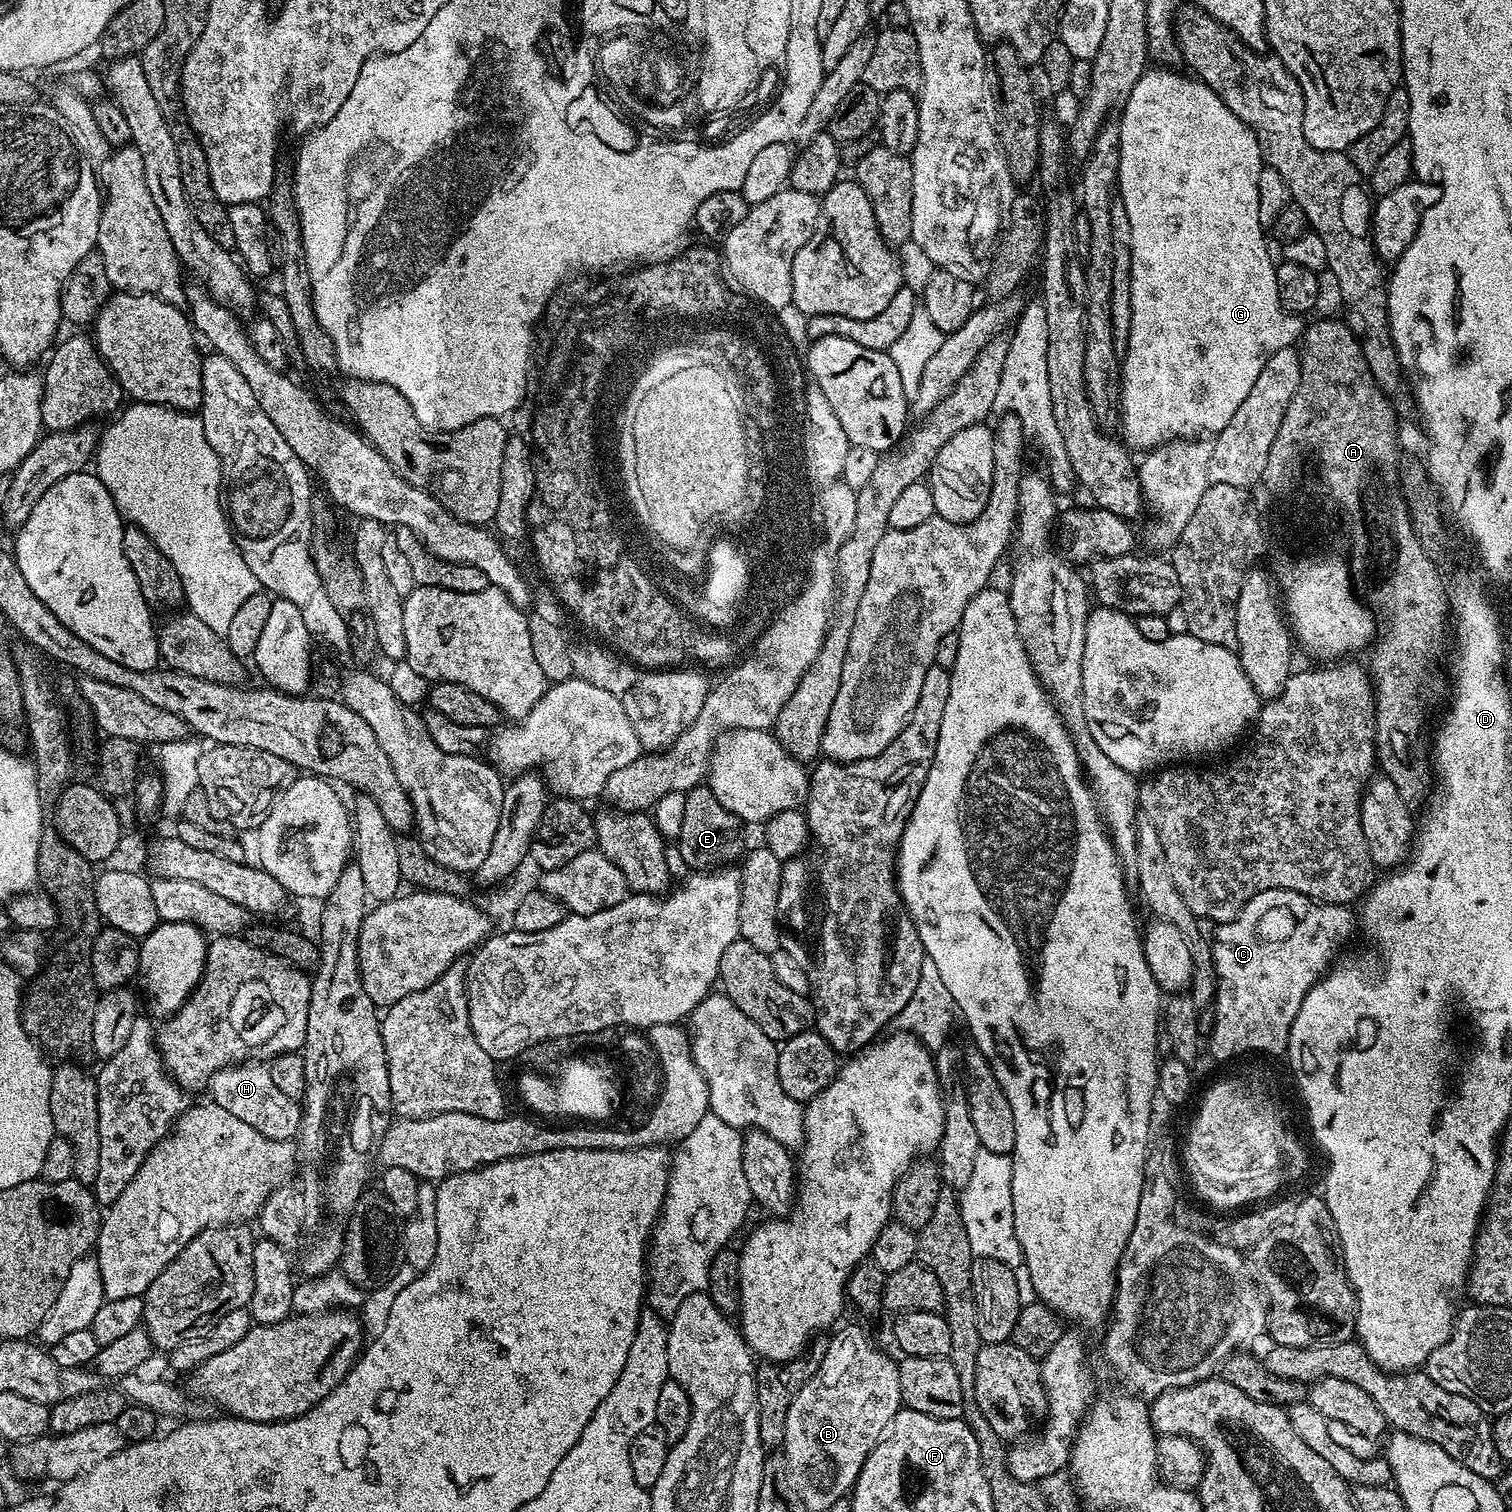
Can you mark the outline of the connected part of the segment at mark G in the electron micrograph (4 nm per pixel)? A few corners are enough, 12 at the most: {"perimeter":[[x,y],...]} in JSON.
{"perimeter":[[1168,66],[1125,101],[1129,449],[1234,418],[1286,322],[1258,138]]}

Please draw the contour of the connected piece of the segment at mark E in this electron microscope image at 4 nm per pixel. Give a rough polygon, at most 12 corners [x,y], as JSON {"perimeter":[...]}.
{"perimeter":[[701,786],[687,793],[678,845],[689,869],[745,851],[742,821]]}

